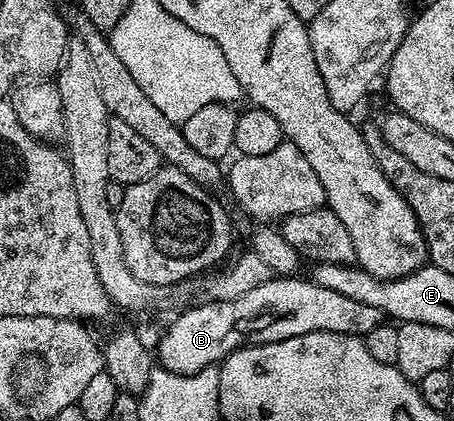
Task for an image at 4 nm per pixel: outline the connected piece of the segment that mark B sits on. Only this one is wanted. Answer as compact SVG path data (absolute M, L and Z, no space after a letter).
M303 276L277 277L271 281L262 283L262 287L254 287L254 291L247 295L238 295L238 299L229 301L205 300L205 305L196 305L185 313L180 313L168 325L168 330L160 337L160 353L158 349L158 361L163 368L171 373L190 375L202 371L211 365L219 366L235 349L241 349L247 345L265 345L266 343L278 343L282 339L290 339L294 335L306 335L307 333L349 333L352 337L363 339L370 330L378 327L385 320L382 311L378 307L369 307L367 303L358 303L338 291L330 291L330 287L318 287L311 279Z

